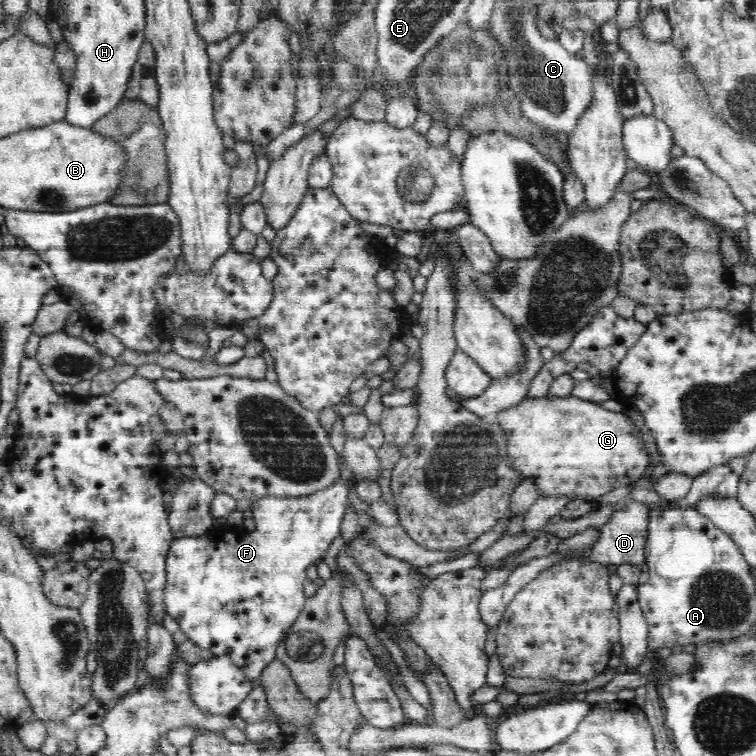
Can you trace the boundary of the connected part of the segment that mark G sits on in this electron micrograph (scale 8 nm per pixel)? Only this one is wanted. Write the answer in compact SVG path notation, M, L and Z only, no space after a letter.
M570 395L568 397L556 397L546 396L546 398L540 398L540 400L524 400L524 402L518 402L516 405L510 406L508 409L502 410L496 414L496 420L502 424L502 428L508 430L508 436L510 436L510 442L508 442L508 454L512 456L512 464L522 472L524 478L536 478L536 485L539 498L565 498L565 500L583 500L583 502L594 503L598 497L613 491L621 486L628 487L636 482L641 474L648 469L648 450L646 444L640 435L639 429L631 422L627 414L623 412L610 412L610 410L604 410L598 404L577 399Z

